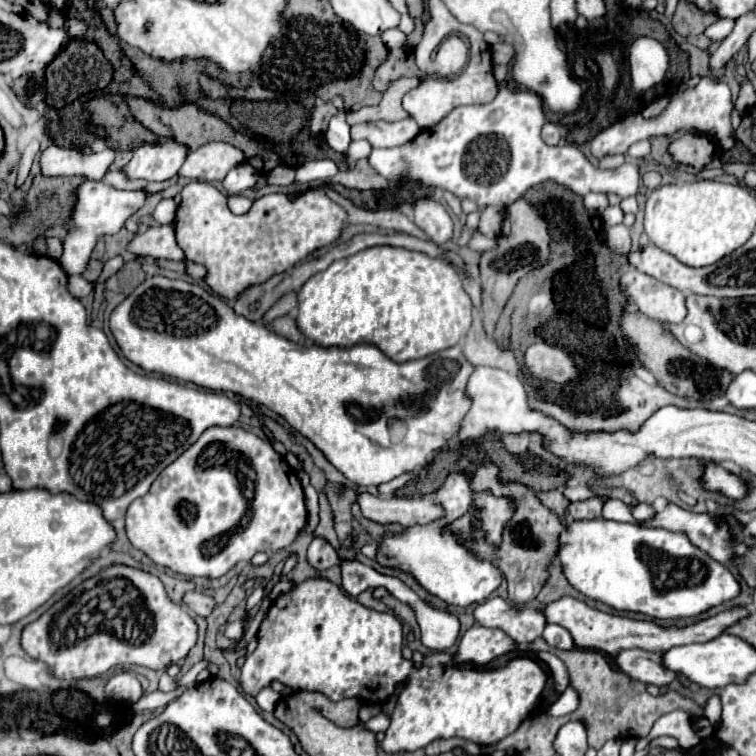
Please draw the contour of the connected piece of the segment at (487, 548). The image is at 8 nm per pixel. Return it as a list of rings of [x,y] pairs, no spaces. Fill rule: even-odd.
[[[487,463],[477,469],[477,473],[471,481],[471,487],[473,487],[473,493],[491,491],[493,495],[511,499],[511,503],[515,505],[515,515],[507,521],[507,527],[503,529],[503,539],[501,539],[499,547],[495,549],[495,547],[491,547],[491,543],[487,543],[487,535],[483,535],[483,531],[479,531],[479,519],[475,519],[473,511],[471,511],[471,515],[463,515],[463,519],[457,519],[455,523],[451,523],[451,531],[455,531],[455,535],[459,535],[463,539],[463,543],[467,543],[467,549],[473,555],[479,555],[479,559],[491,559],[491,563],[497,563],[497,567],[507,577],[509,599],[515,605],[525,605],[535,599],[535,595],[541,591],[541,587],[547,579],[547,565],[549,565],[551,557],[557,553],[559,533],[563,531],[563,521],[557,519],[547,507],[543,507],[539,503],[539,499],[535,497],[535,493],[529,491],[529,487],[525,487],[521,483],[501,485],[497,475],[499,475],[499,469],[493,463]],[[467,531],[471,531],[471,539],[467,539]]]

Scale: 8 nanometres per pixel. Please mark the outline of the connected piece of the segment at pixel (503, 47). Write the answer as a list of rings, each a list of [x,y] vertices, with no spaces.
[[[501,41],[497,47],[491,49],[491,55],[493,55],[493,63],[509,63],[515,55],[515,49],[507,43],[507,41]]]

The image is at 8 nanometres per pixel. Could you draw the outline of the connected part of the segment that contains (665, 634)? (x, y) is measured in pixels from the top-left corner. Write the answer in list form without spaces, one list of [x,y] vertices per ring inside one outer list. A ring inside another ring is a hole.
[[[561,597],[545,607],[547,621],[565,627],[571,633],[571,637],[575,639],[577,647],[587,647],[587,649],[601,651],[607,655],[617,655],[619,651],[633,649],[633,647],[643,647],[651,653],[665,653],[677,645],[705,643],[705,641],[711,641],[717,635],[721,635],[725,631],[725,627],[737,623],[747,613],[749,611],[743,607],[743,609],[735,609],[735,611],[723,611],[723,613],[717,613],[707,619],[699,619],[685,627],[677,627],[677,625],[657,625],[655,621],[639,621],[639,619],[631,619],[631,617],[611,615],[611,613],[599,611],[595,607],[589,607],[587,603],[573,599],[573,597]]]

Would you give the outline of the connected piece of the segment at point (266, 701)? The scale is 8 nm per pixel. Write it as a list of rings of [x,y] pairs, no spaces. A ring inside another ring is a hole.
[[[263,687],[263,689],[255,695],[257,705],[259,705],[263,711],[269,711],[269,713],[275,709],[275,705],[277,705],[279,699],[281,699],[281,695],[279,695],[277,691],[273,691],[271,687]]]

